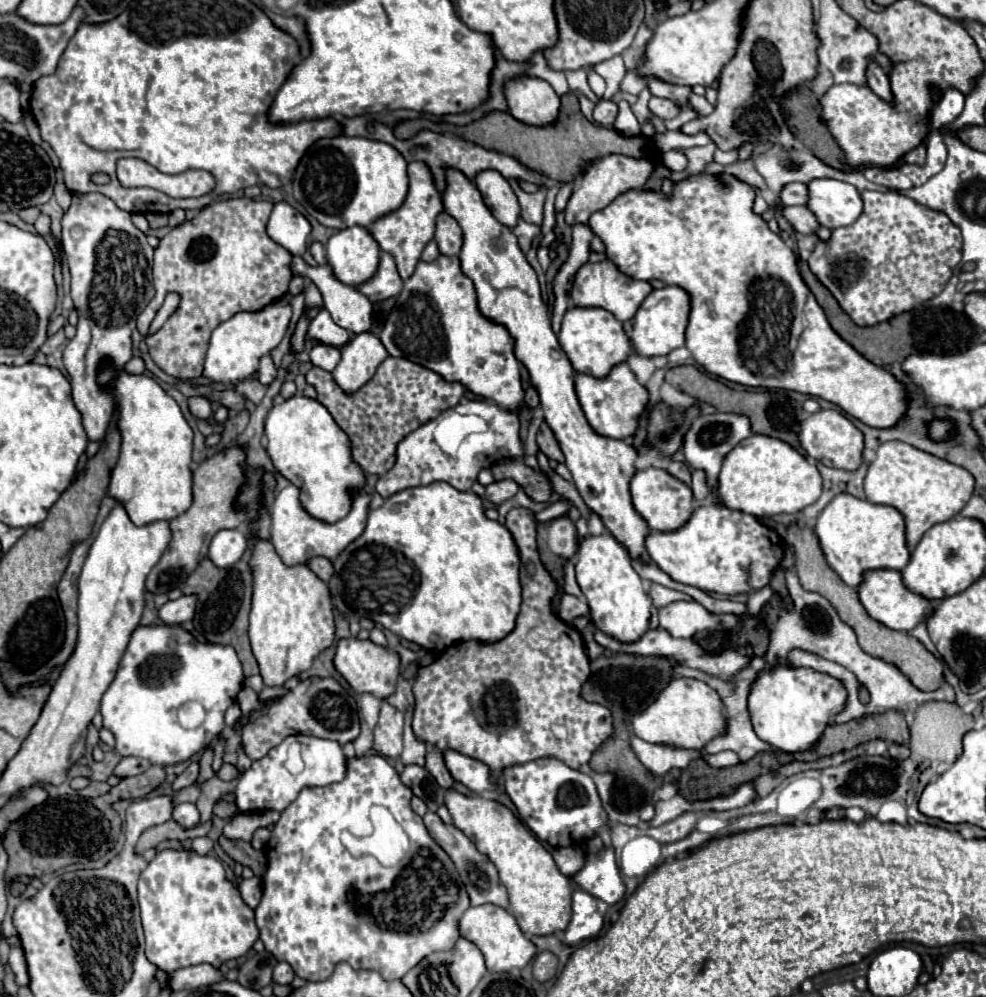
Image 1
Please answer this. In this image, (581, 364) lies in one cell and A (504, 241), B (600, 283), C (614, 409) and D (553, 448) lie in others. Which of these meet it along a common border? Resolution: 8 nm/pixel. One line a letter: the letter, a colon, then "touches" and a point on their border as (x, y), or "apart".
A: touches (565, 354)
B: touches (601, 308)
C: touches (599, 376)
D: apart

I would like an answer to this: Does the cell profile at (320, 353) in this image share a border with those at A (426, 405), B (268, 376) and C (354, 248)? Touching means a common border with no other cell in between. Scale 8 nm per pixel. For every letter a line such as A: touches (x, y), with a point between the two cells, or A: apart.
A: touches (321, 368)
B: apart
C: apart

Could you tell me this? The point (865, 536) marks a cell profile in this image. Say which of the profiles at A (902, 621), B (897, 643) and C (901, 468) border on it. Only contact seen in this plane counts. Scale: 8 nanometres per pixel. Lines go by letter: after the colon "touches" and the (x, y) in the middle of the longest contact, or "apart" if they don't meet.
A: touches (876, 568)
B: touches (827, 562)
C: touches (901, 516)

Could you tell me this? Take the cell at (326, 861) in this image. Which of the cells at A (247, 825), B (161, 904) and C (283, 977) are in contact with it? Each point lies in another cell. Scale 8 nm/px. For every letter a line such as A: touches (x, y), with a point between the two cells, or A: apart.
A: touches (277, 820)
B: touches (255, 923)
C: touches (289, 964)

